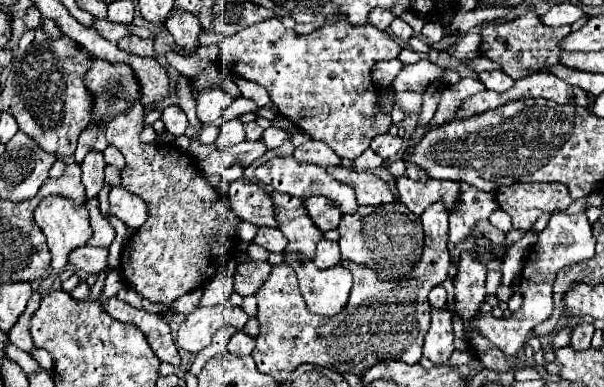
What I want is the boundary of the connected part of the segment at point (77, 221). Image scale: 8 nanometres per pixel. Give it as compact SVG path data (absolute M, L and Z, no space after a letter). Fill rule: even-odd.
M46 198L46 202L36 208L34 220L40 226L40 230L46 234L48 248L52 255L50 266L55 273L59 273L64 266L68 266L68 256L76 248L86 246L88 240L92 238L92 228L88 222L86 206L72 206L66 198Z

